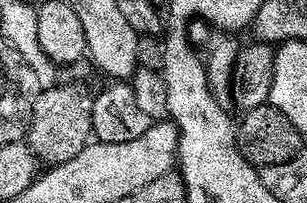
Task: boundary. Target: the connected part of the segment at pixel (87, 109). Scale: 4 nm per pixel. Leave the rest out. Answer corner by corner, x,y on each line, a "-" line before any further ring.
56,84
40,89
33,104
31,125
27,127
25,141
40,163
48,167
60,166
65,160
73,160
92,141
92,99
79,86

